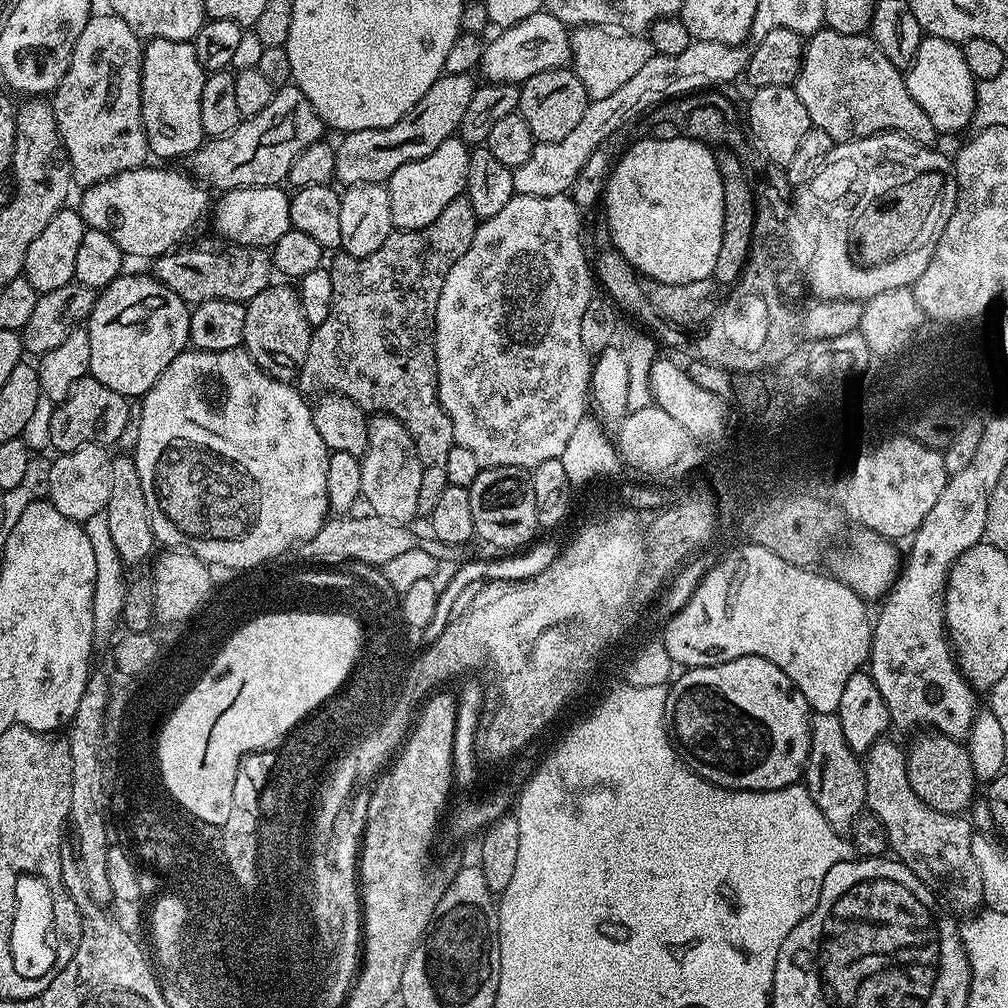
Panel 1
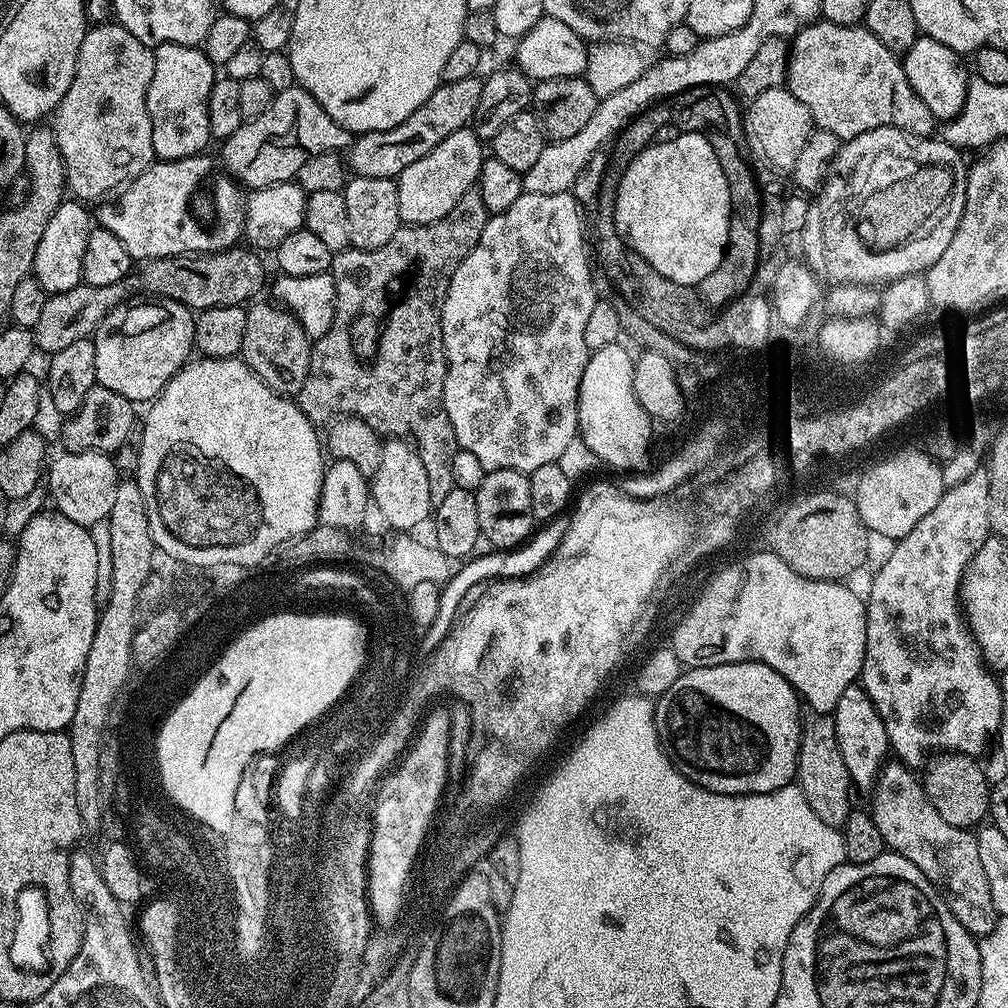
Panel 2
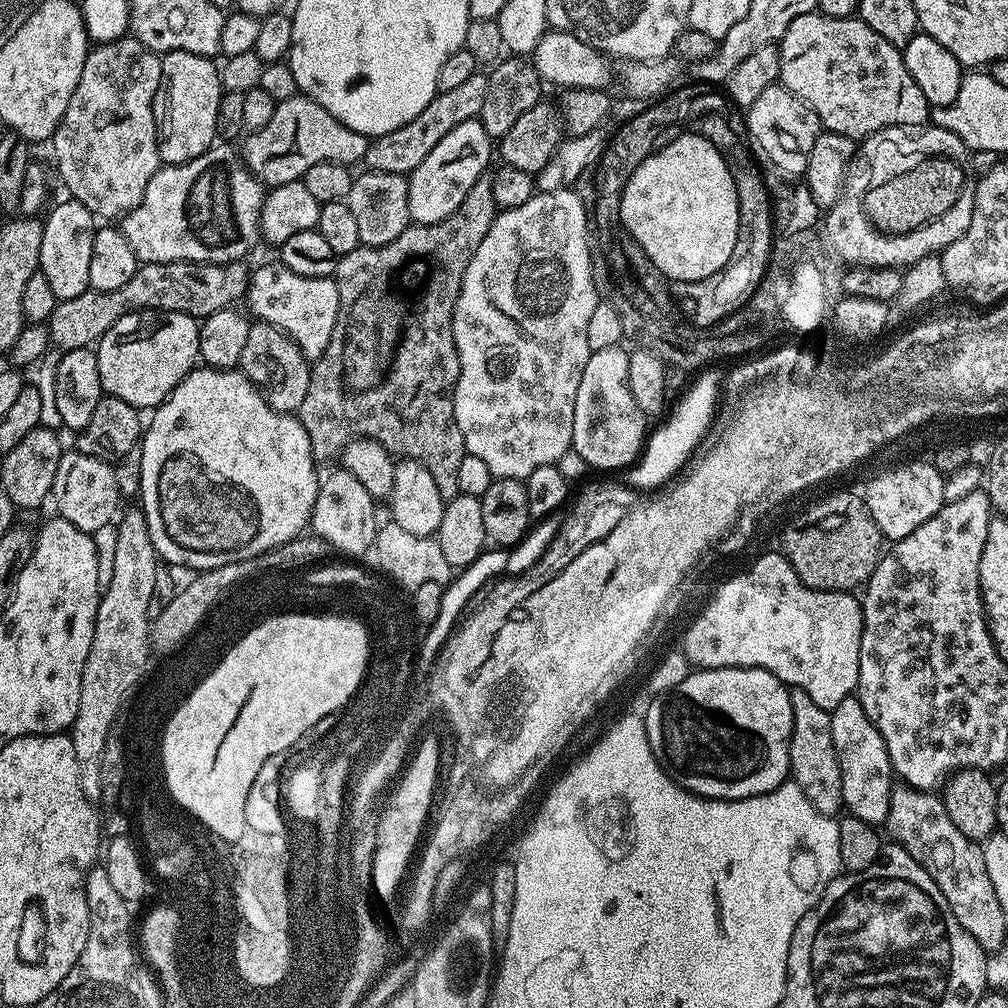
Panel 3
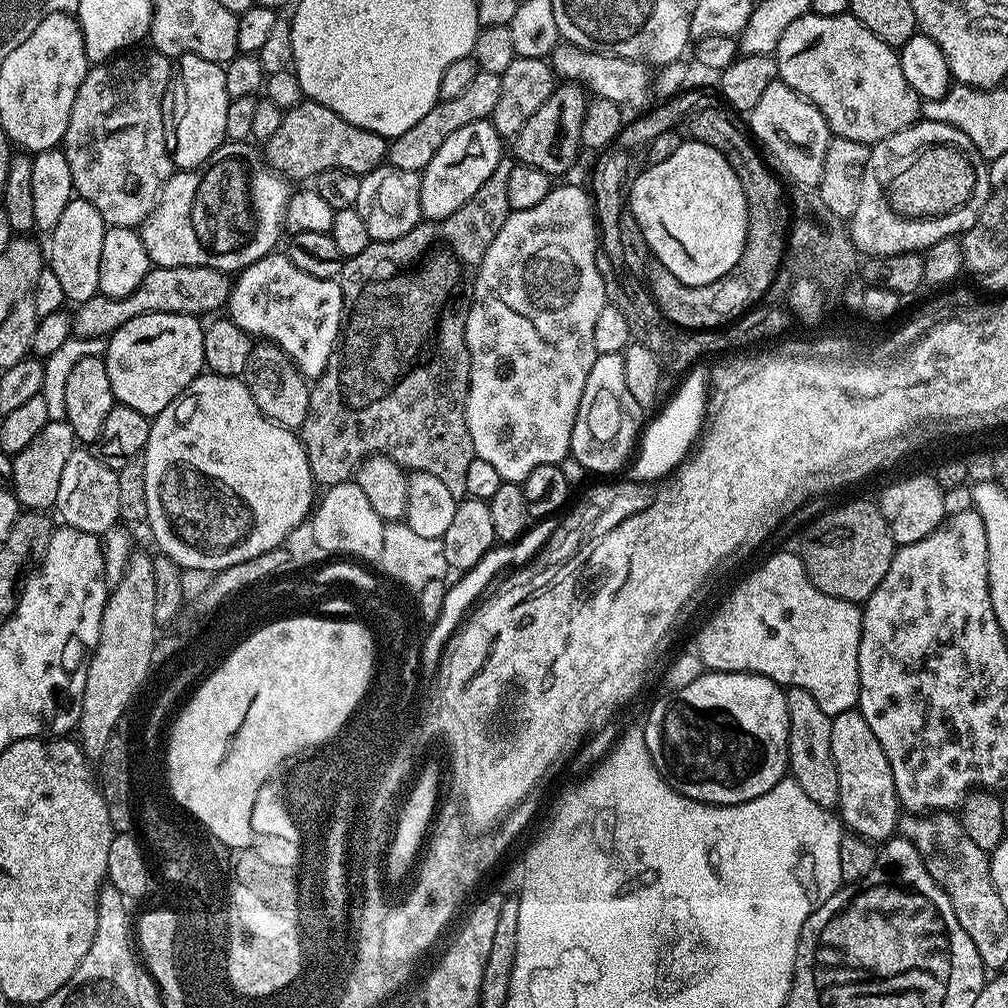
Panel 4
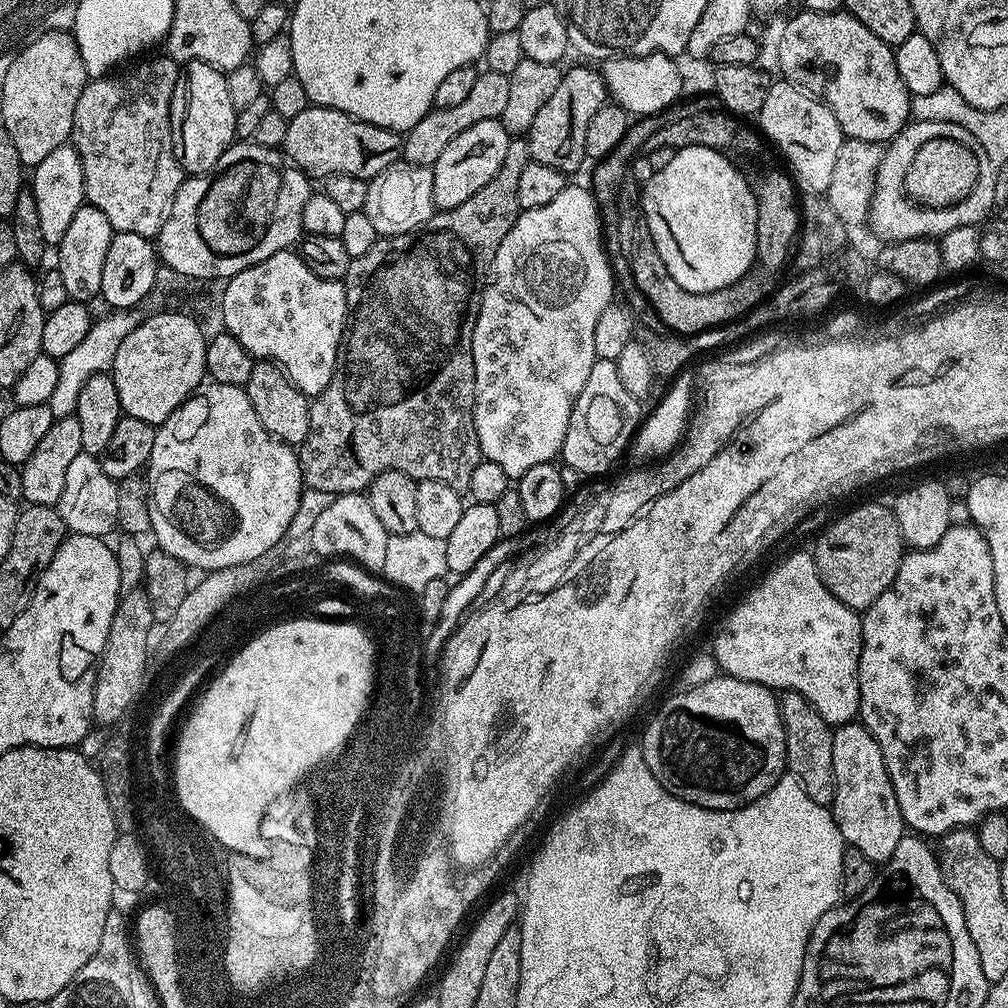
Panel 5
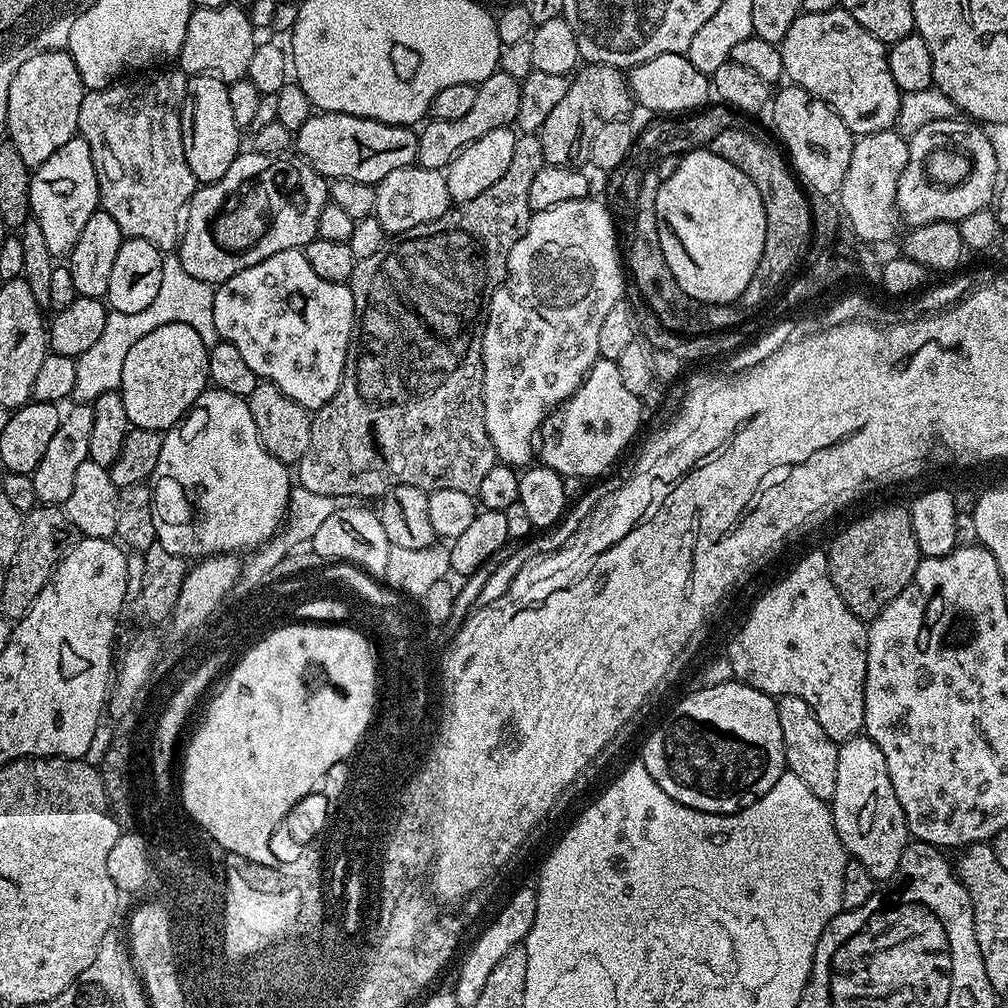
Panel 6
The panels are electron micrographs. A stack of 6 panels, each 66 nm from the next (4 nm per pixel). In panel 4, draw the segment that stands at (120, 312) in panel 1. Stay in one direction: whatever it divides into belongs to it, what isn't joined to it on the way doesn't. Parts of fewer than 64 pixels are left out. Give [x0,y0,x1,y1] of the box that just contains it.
[104,312,205,418]

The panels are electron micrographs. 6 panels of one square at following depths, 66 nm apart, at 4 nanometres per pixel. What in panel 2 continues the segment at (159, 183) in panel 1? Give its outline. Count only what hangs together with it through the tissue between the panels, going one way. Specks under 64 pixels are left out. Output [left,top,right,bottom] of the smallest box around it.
[99,154,246,262]

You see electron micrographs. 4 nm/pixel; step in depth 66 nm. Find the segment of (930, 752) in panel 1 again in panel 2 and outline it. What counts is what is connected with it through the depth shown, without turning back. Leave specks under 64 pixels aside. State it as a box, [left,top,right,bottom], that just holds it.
[922,752,990,829]

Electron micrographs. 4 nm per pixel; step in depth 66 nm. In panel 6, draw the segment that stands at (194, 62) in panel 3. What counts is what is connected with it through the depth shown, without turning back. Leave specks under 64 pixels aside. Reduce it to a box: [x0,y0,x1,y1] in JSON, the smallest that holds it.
[180,74,242,185]

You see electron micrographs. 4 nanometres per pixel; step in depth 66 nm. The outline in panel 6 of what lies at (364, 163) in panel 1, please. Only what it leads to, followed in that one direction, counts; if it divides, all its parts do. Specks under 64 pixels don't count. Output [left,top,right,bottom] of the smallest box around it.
[417,70,521,169]

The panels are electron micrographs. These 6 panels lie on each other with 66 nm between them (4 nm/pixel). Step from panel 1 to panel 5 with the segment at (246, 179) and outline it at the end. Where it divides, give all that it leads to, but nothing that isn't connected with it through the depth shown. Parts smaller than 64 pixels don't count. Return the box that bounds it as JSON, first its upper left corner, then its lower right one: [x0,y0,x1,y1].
[282,106,404,181]

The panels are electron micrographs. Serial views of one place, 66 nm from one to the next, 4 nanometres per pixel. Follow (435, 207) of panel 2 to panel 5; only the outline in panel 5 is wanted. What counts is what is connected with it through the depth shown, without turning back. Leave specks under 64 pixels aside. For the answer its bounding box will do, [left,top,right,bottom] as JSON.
[431,120,510,209]

